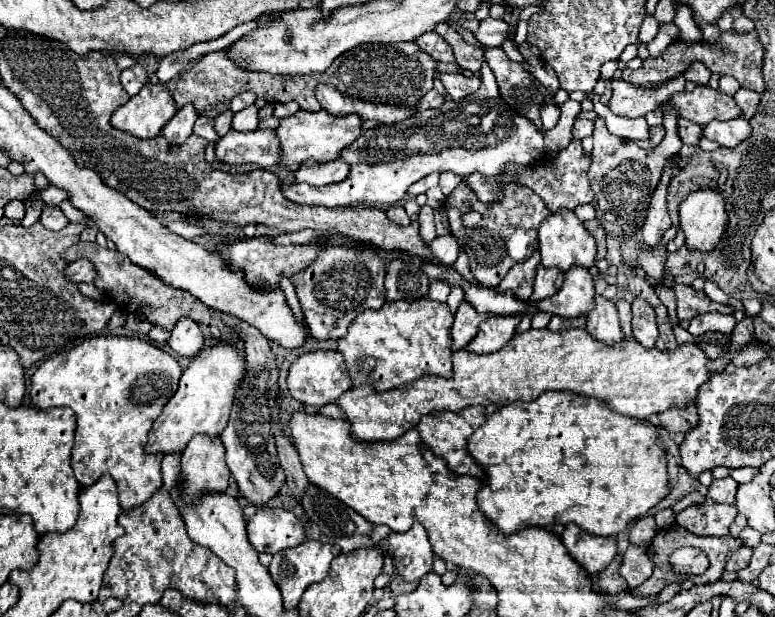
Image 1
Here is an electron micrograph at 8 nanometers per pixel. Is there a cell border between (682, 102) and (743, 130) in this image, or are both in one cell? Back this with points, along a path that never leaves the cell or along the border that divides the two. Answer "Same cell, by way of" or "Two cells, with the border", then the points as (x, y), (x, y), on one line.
Two cells, with the border (702, 126), (707, 126), (711, 121), (714, 120), (728, 121), (729, 119), (736, 119), (737, 117), (742, 116)

